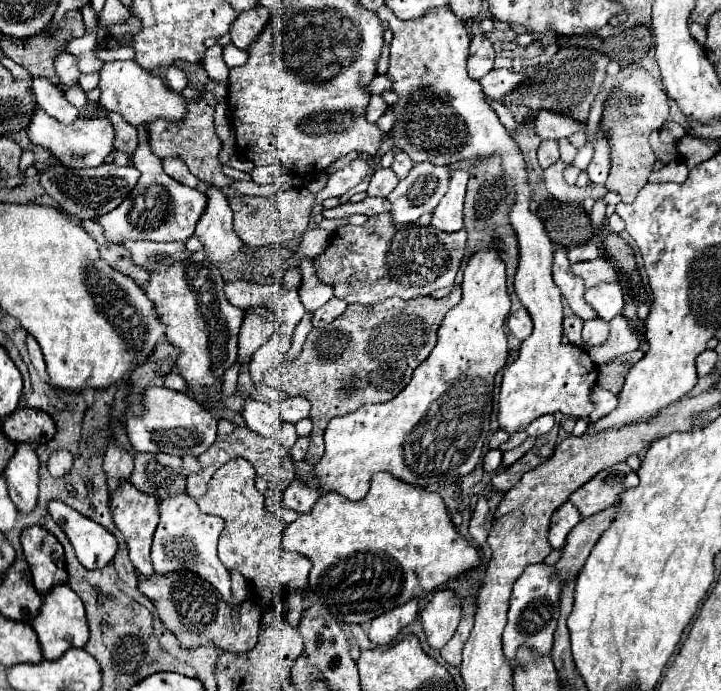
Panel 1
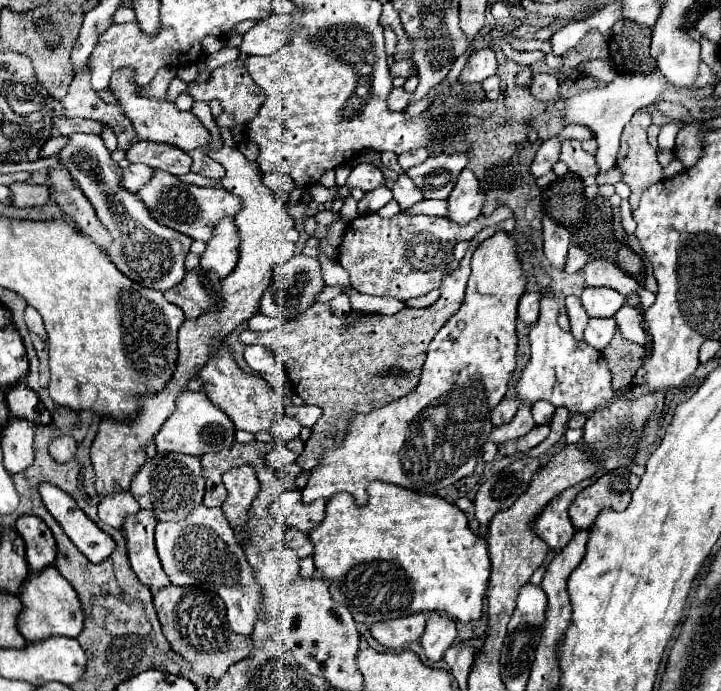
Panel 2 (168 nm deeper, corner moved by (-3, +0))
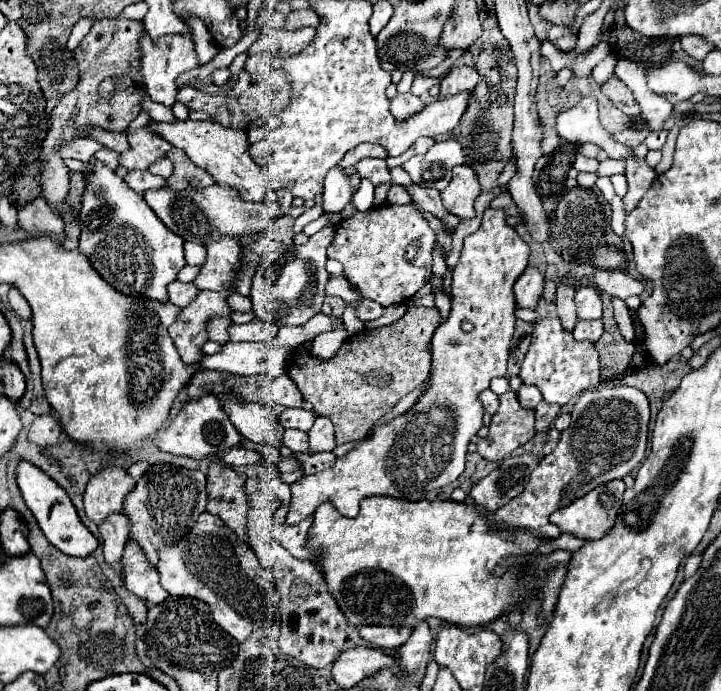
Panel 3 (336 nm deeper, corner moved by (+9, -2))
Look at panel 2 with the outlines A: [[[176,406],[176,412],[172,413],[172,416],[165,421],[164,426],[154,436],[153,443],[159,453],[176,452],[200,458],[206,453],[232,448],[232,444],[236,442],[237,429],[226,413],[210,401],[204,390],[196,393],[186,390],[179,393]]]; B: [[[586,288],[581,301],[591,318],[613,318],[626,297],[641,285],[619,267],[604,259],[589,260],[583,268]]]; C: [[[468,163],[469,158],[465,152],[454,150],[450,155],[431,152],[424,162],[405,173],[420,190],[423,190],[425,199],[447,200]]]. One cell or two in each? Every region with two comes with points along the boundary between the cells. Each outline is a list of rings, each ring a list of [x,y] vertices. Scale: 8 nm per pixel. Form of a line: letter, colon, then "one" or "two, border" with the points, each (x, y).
A: one
B: two, border (586, 288), (607, 286), (625, 297)
C: one

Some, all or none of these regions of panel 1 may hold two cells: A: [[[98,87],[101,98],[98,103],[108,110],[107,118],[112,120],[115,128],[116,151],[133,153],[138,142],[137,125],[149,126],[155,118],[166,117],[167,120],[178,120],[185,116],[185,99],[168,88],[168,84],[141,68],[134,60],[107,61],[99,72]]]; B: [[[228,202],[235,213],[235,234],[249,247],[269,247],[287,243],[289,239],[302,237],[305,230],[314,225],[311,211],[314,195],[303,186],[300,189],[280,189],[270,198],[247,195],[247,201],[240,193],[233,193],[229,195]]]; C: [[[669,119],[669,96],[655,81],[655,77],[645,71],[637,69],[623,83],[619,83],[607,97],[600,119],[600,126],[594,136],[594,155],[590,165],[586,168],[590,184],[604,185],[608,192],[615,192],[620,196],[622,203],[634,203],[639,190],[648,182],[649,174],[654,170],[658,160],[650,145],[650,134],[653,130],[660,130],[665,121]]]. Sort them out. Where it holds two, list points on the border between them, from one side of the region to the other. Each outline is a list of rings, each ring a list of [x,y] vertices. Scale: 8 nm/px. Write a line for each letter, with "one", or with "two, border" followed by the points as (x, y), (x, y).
A: two, border (109, 112), (118, 112), (135, 126)
B: one
C: two, border (599, 126), (605, 135), (609, 147), (610, 167), (604, 184)

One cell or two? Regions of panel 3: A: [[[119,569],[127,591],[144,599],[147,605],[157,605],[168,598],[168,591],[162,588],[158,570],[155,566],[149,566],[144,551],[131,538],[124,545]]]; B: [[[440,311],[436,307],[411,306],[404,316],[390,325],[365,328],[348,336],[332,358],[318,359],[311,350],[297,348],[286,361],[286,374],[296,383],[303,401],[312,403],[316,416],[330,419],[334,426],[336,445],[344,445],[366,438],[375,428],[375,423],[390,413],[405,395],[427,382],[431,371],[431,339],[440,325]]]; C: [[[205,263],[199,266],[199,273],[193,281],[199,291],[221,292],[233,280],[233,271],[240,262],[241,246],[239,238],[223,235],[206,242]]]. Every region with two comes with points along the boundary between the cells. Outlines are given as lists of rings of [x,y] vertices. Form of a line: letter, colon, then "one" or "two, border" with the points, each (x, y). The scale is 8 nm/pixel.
A: one
B: one
C: one

